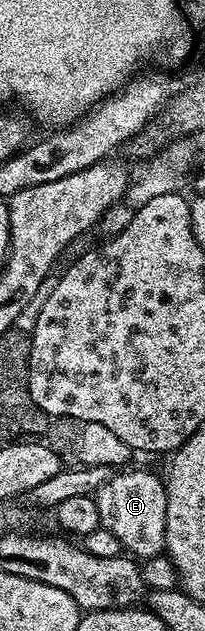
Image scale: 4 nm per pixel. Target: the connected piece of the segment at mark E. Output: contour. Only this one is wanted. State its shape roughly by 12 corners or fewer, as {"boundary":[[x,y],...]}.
{"boundary":[[115,472],[92,494],[127,554],[166,547],[166,482]]}

